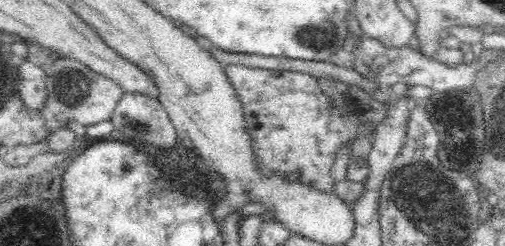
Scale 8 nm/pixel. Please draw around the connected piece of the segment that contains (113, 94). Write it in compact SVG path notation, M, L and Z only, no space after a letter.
M67 58L54 61L51 69L47 70L46 91L41 112L50 132L70 130L70 123L80 123L86 128L108 121L124 92L111 79L97 75L84 64Z

